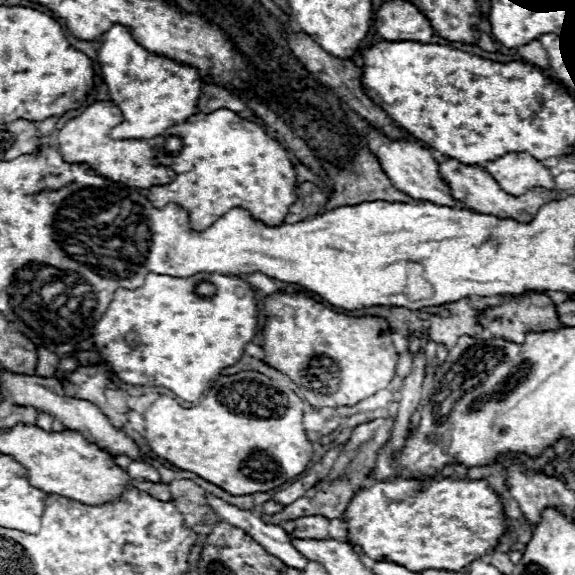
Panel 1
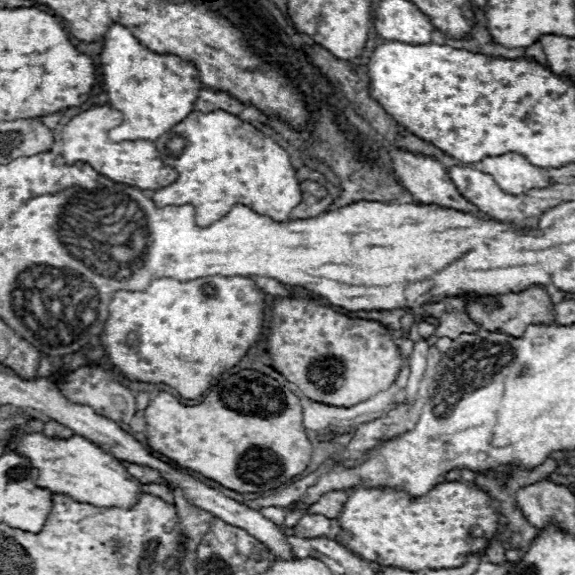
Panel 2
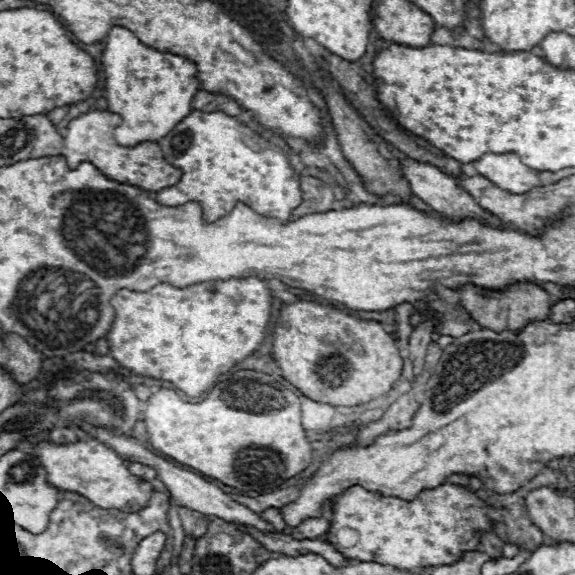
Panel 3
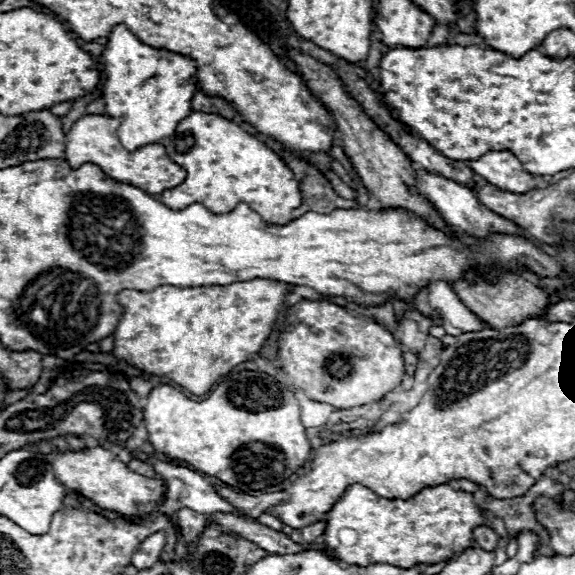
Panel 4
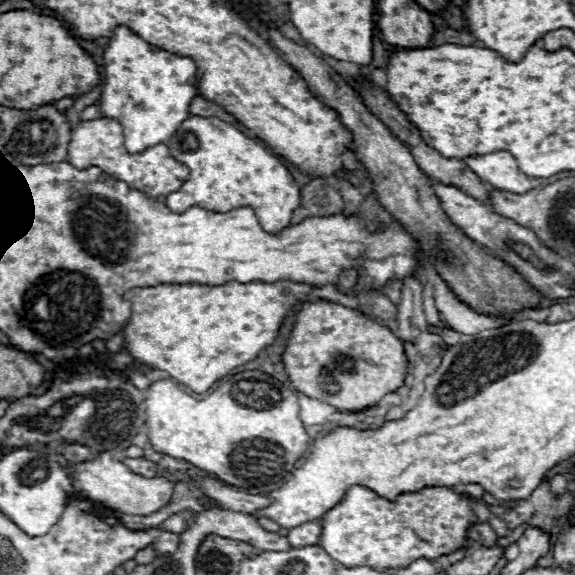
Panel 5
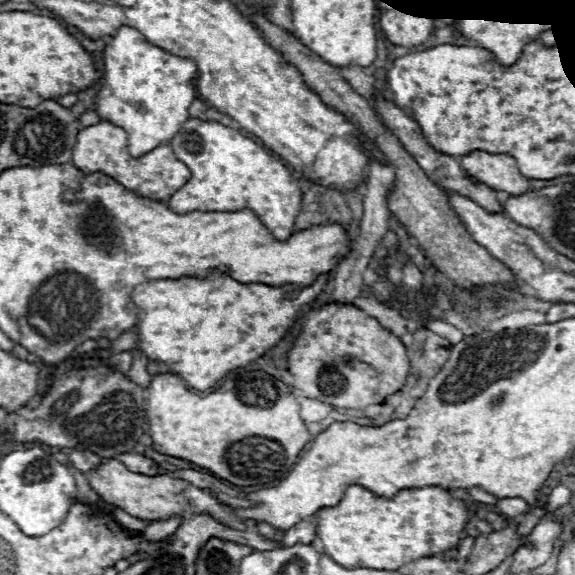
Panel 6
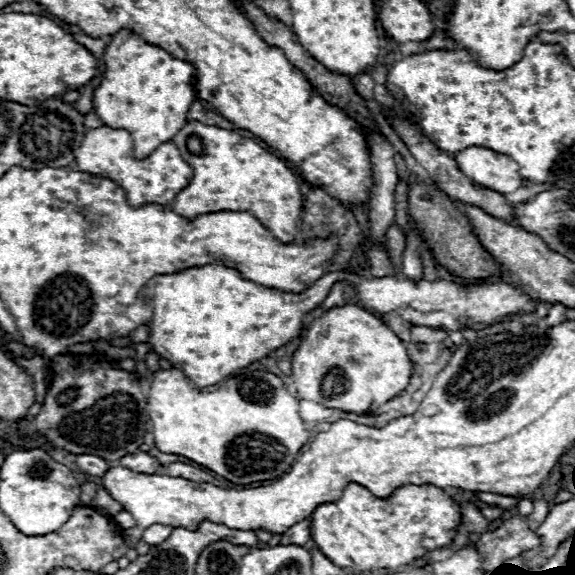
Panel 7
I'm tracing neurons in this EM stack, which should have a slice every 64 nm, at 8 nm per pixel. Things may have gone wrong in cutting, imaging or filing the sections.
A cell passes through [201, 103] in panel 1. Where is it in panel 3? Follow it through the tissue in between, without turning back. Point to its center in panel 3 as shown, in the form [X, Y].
[208, 103]

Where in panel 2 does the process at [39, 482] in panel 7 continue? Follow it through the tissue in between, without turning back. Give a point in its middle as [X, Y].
[8, 491]

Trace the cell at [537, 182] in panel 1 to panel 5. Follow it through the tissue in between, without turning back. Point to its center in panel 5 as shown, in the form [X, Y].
[500, 170]

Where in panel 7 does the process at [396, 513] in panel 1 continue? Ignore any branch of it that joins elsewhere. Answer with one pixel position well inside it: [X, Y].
[362, 533]

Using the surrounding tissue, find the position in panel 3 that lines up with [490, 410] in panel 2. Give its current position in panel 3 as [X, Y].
[490, 410]

